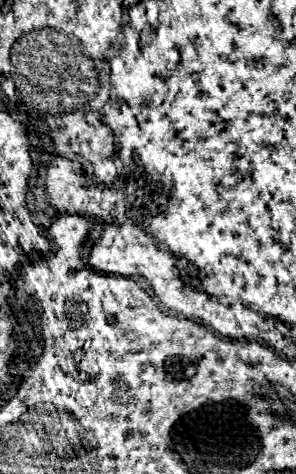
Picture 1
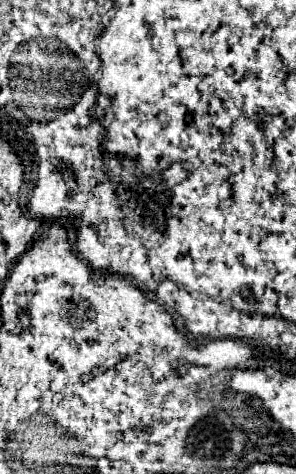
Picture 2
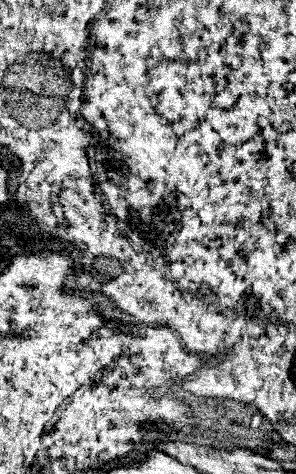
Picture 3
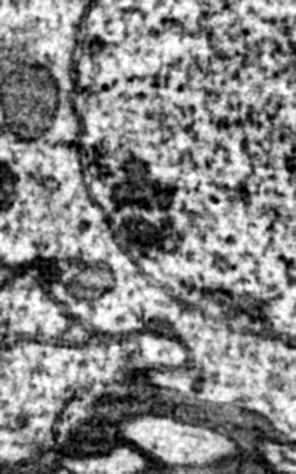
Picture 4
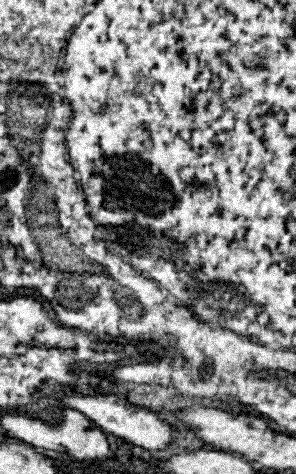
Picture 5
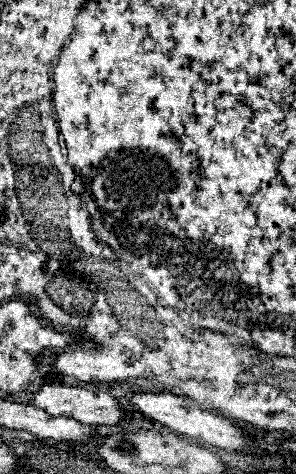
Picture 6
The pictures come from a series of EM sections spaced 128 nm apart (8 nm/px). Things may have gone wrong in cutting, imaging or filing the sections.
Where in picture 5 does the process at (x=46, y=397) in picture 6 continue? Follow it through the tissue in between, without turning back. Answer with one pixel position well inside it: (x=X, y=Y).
(x=137, y=426)

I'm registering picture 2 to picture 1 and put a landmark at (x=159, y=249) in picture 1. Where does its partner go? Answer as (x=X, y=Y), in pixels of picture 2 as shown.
(x=160, y=249)

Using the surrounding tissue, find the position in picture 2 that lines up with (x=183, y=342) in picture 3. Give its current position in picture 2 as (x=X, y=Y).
(x=181, y=343)

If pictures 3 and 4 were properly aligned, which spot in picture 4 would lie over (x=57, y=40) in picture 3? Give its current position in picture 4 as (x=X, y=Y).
(x=55, y=38)

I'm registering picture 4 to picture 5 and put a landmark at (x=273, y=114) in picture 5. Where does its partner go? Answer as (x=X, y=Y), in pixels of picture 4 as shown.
(x=271, y=116)

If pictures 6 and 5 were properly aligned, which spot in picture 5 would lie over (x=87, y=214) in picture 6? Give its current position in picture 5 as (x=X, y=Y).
(x=84, y=215)

